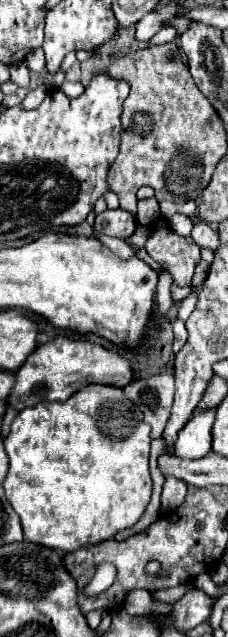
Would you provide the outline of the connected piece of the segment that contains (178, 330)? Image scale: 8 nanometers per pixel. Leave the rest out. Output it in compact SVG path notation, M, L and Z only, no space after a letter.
M175 322L173 324L173 332L175 332L175 342L173 342L173 350L175 354L185 346L185 340L187 340L187 330L185 330L185 324L183 322Z

